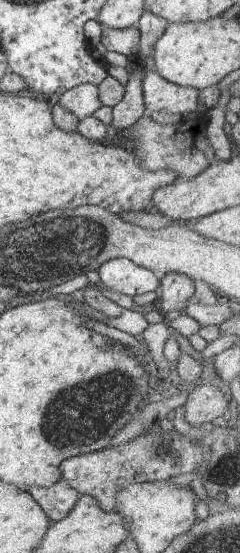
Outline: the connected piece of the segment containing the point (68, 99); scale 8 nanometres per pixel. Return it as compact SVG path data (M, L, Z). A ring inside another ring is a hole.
M92 83L80 84L64 91L61 96L54 98L53 102L59 102L64 109L72 111L79 120L93 115L103 106L99 97L99 89Z

